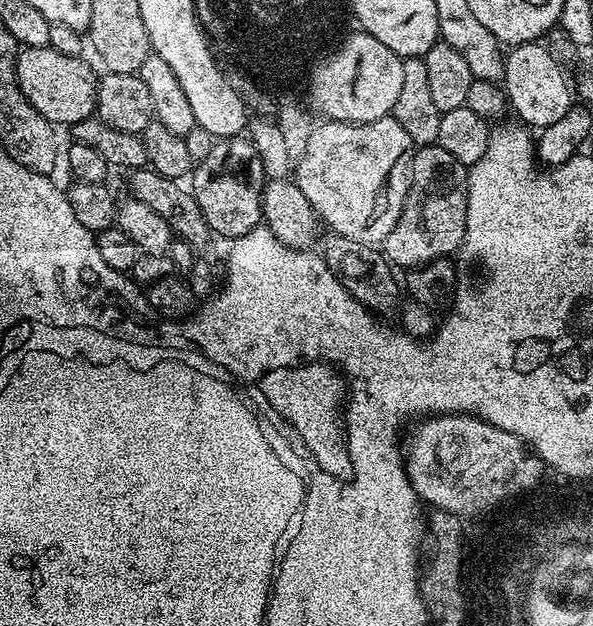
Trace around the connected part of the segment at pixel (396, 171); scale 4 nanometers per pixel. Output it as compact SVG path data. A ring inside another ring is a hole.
M391 115L360 125L329 120L319 124L323 125L308 135L303 154L298 154L293 169L295 184L332 234L382 246L401 215L411 186L413 146L405 127Z

